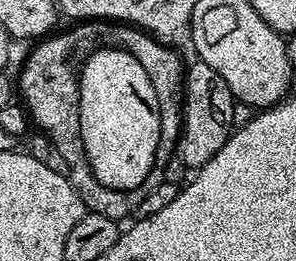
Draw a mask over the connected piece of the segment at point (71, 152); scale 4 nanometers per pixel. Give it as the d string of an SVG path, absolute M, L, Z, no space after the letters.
M84 26L74 27L77 28L40 40L28 55L19 79L17 75L17 89L30 118L48 136L52 147L63 153L62 161L71 167L71 184L79 183L79 147L84 145L83 140L75 143L75 119L80 117L79 81L76 70L69 63L69 55L80 47L85 31L81 28Z

